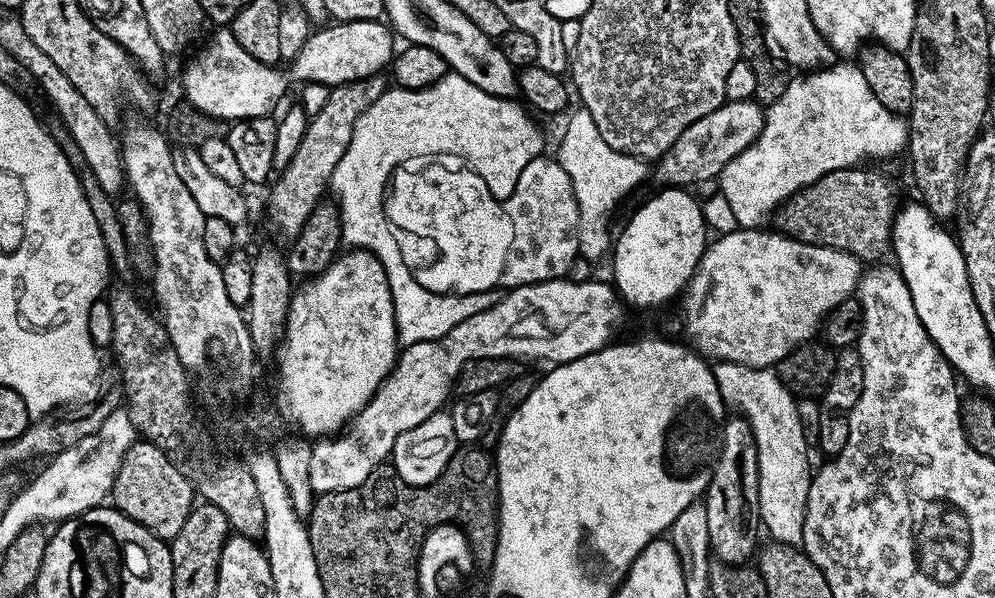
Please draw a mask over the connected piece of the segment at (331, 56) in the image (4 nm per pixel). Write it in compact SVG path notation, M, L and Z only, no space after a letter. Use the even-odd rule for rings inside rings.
M380 20L366 22L332 22L329 28L317 27L308 37L302 50L290 62L293 81L322 83L327 86L354 82L379 76L393 63L394 34L387 23ZM320 28L320 29L318 29ZM296 79L296 80L295 80Z

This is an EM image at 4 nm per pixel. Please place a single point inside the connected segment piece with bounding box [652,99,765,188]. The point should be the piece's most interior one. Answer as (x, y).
(702, 150)

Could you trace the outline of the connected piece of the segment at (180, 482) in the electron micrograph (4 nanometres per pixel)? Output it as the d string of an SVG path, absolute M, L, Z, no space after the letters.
M143 438L137 439L136 443L130 446L130 450L124 452L122 466L118 466L111 503L122 514L150 529L158 539L171 542L178 530L182 530L182 522L186 522L194 507L193 481L188 481L180 468L183 467L167 452L149 444Z

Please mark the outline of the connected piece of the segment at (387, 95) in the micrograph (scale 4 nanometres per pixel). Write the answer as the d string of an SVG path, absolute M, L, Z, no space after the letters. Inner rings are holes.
M447 74L440 80L434 82L428 88L418 90L401 88L399 86L389 87L358 118L354 126L354 136L346 154L342 154L342 160L332 174L330 181L330 192L340 199L338 211L340 213L340 234L345 245L356 250L371 252L382 262L382 266L388 275L388 281L392 287L392 301L396 307L396 339L401 345L417 344L427 340L441 340L458 322L466 322L470 318L473 309L479 301L472 296L464 296L464 300L444 300L444 296L428 296L420 284L416 284L416 272L408 272L404 268L404 259L412 260L416 268L424 268L425 271L434 270L441 260L452 258L456 266L478 266L480 256L484 256L484 248L488 238L496 240L504 234L504 224L510 226L507 207L496 208L492 204L492 196L484 192L484 184L480 180L474 180L470 188L464 190L464 204L444 204L446 200L434 200L430 202L424 198L424 188L420 184L400 184L400 200L404 200L404 221L395 223L390 213L390 200L396 200L394 188L398 183L398 175L407 174L408 178L424 178L424 176L412 176L412 165L410 162L420 160L423 156L439 156L451 154L457 156L464 154L465 164L475 166L482 174L483 181L488 181L491 190L496 196L501 196L507 202L514 194L514 186L518 182L518 174L526 170L526 166L535 156L545 151L544 136L536 129L536 124L527 116L519 103L512 98L503 96L491 96L486 90L478 90L474 82L455 74ZM403 224L428 224L428 228L420 228L420 236L430 236L440 243L441 248L436 248L436 260L428 264L428 252L412 252L412 248L404 248L408 240L404 240Z

